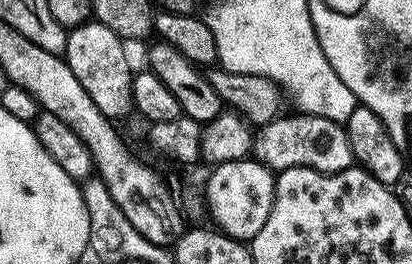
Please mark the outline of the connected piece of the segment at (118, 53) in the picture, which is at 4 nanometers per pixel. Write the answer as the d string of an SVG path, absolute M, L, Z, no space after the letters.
M95 21L82 24L81 27L73 27L68 31L68 50L66 61L78 77L82 89L90 93L90 101L102 109L102 113L110 120L120 121L123 115L132 115L132 76L134 67L128 64L128 55L124 52L125 40L119 39L106 25Z

